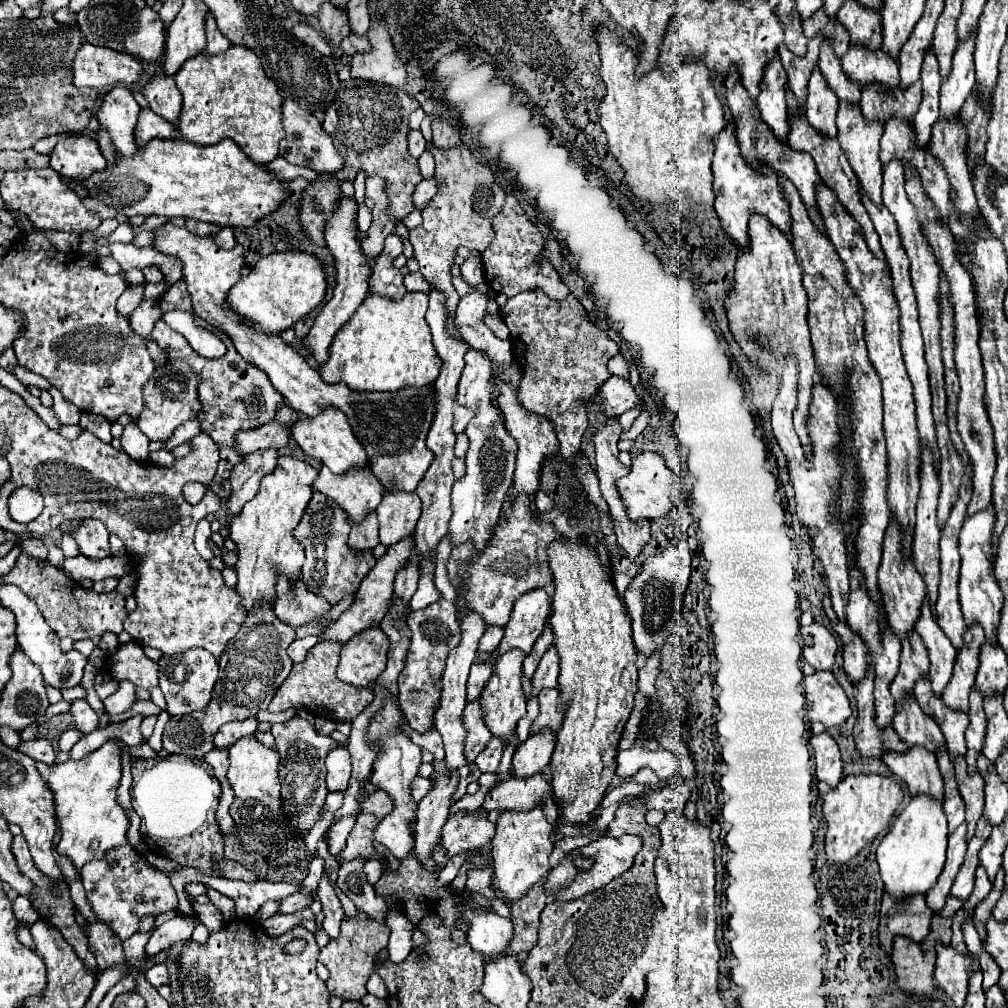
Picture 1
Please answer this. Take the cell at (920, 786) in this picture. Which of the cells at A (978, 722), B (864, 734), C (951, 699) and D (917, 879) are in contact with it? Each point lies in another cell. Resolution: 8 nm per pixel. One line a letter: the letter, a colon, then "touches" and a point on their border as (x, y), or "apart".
A: apart
B: touches (895, 751)
C: apart
D: touches (928, 796)

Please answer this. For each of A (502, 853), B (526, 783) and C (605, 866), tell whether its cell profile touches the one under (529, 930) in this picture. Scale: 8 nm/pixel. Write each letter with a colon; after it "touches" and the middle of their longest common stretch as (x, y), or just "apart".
A: touches (524, 894)
B: apart
C: touches (545, 892)

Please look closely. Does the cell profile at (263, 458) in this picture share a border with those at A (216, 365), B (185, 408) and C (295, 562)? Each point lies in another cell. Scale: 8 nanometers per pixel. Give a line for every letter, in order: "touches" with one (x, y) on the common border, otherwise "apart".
A: touches (229, 476)
B: apart
C: touches (246, 503)

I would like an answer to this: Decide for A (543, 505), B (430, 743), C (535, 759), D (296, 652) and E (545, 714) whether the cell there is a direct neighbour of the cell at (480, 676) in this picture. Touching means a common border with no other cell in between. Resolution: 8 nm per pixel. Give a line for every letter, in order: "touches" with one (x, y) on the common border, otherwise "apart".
A: apart
B: apart
C: apart
D: apart
E: apart

